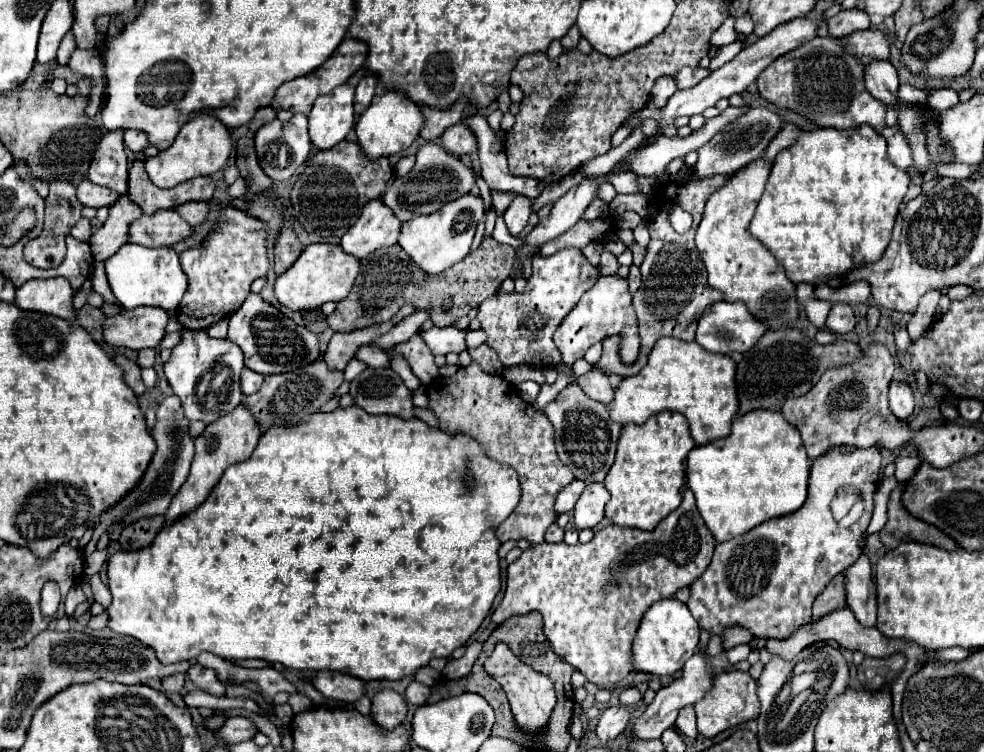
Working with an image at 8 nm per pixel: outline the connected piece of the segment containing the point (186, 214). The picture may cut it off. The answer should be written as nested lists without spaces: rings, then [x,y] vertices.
[[[188,202],[188,204],[180,204],[180,208],[174,208],[190,226],[198,226],[208,212],[208,204],[206,202]]]

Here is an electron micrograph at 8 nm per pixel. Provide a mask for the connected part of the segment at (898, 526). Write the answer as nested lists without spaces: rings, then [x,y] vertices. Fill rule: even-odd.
[[[898,484],[898,488],[892,490],[890,502],[888,502],[888,522],[878,532],[880,542],[886,550],[894,550],[902,542],[926,542],[932,546],[940,546],[944,550],[958,550],[958,542],[948,538],[944,532],[940,532],[936,526],[924,524],[918,518],[910,516],[904,506],[900,504],[904,484]]]

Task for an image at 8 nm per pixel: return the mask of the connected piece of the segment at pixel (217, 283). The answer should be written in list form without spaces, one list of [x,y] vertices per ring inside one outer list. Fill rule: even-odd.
[[[218,206],[218,230],[214,230],[200,246],[188,248],[180,254],[182,270],[188,274],[188,292],[184,294],[178,320],[184,328],[208,328],[236,308],[250,294],[250,286],[256,278],[266,276],[266,238],[264,222],[234,206]]]

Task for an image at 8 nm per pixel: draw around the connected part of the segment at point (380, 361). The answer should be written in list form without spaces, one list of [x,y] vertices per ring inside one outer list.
[[[374,344],[360,346],[356,350],[356,358],[362,360],[362,362],[366,362],[372,368],[386,368],[388,366],[388,356],[380,348],[376,348]]]

